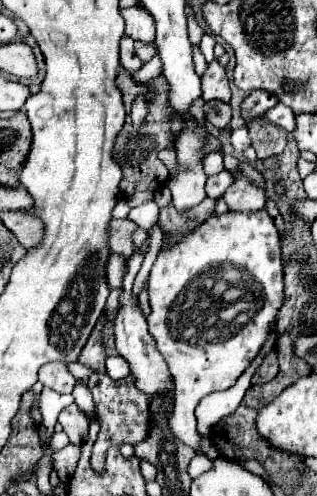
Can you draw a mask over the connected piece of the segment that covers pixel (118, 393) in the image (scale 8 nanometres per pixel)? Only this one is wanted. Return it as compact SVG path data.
M93 374L89 378L87 388L93 394L95 406L97 406L97 420L101 424L99 438L93 446L93 469L99 474L104 472L105 454L109 446L121 446L121 444L137 444L147 438L151 430L151 414L149 414L149 400L145 394L141 394L133 386L133 378L121 378L111 380L107 374Z

